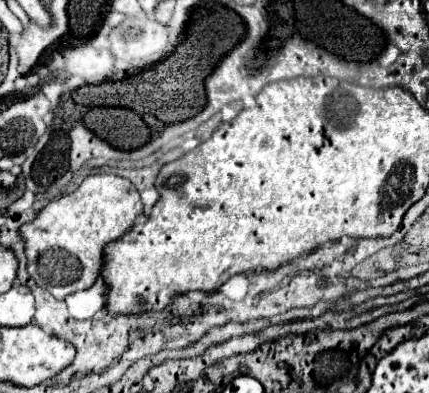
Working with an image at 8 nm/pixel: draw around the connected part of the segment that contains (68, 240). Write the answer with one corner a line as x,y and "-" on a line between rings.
108,173
86,177
76,191
50,201
34,221
20,227
26,241
28,273
58,301
92,287
104,267
104,247
128,233
138,215
142,215
142,201
132,181

